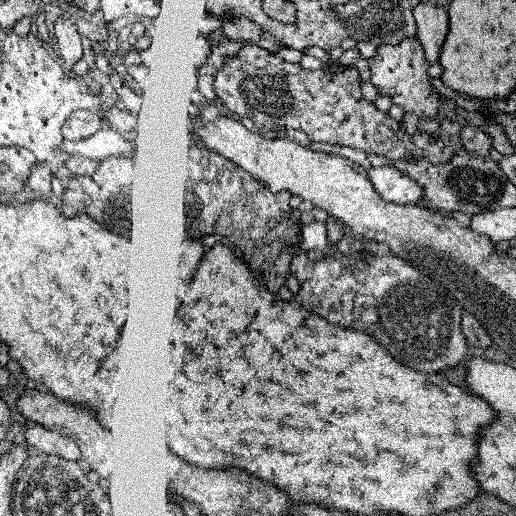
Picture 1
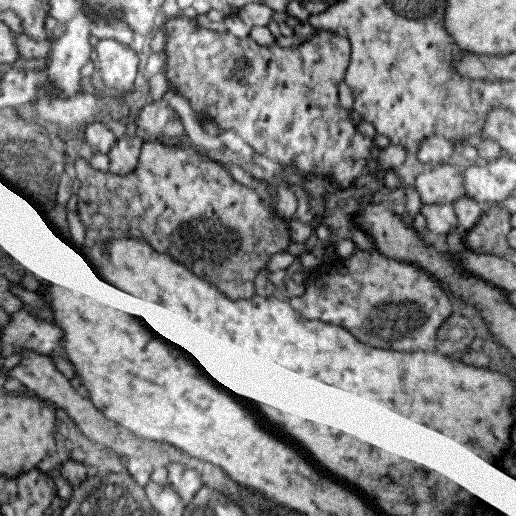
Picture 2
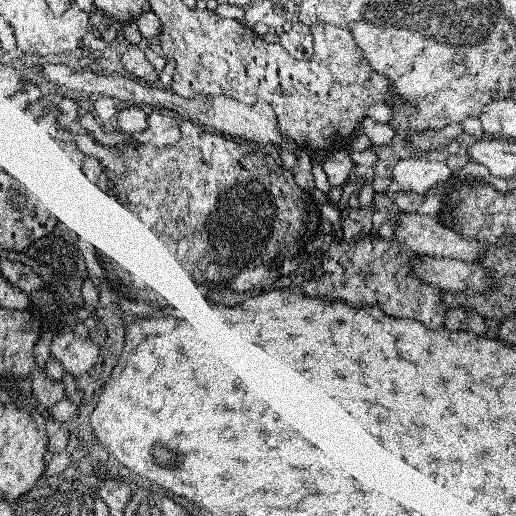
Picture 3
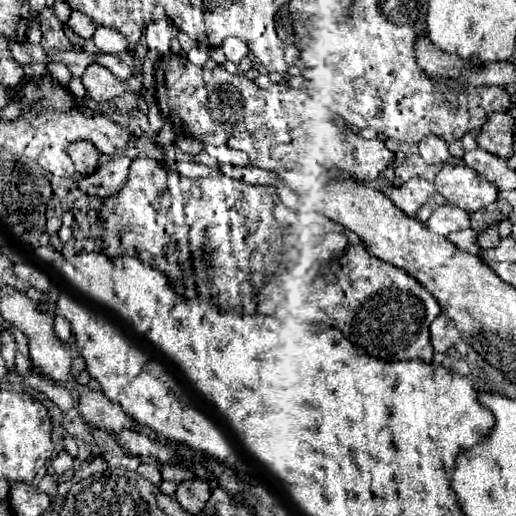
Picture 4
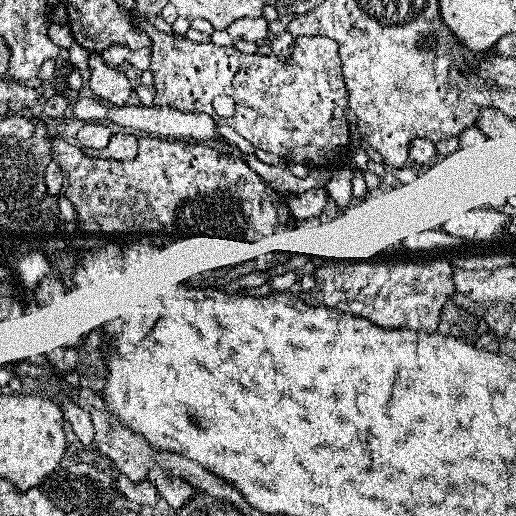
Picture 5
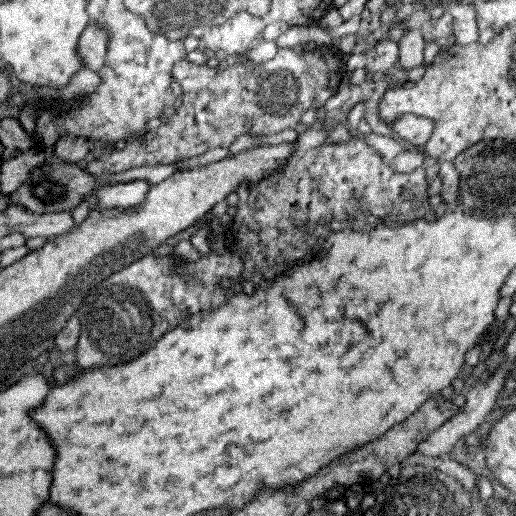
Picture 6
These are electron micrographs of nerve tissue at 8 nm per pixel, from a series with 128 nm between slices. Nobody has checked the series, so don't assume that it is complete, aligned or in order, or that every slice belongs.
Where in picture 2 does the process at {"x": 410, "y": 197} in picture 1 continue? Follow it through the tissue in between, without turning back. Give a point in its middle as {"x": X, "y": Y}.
{"x": 443, "y": 184}

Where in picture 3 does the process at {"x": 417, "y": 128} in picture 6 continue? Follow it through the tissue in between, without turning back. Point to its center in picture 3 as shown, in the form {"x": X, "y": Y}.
{"x": 131, "y": 120}

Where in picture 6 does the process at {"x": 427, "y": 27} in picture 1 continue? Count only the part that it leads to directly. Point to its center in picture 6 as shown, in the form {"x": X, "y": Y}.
{"x": 91, "y": 46}

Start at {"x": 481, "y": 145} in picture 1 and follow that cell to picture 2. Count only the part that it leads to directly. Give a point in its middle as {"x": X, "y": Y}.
{"x": 434, "y": 152}

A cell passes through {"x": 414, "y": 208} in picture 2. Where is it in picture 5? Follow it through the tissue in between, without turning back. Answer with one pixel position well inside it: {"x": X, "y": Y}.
{"x": 389, "y": 275}

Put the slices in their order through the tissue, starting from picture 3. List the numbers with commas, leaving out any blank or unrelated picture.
3, 5, 2, 4, 6, 1

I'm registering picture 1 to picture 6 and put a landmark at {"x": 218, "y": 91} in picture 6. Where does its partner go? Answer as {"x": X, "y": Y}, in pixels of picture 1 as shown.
{"x": 322, "y": 91}

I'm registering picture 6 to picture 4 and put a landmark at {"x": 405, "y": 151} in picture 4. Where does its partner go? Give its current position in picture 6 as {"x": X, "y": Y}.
{"x": 103, "y": 153}

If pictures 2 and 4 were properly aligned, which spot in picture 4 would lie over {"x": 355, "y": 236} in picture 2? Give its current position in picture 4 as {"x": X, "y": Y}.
{"x": 358, "y": 226}

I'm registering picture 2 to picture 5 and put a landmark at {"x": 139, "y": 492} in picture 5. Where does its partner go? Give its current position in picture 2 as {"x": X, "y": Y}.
{"x": 138, "y": 473}

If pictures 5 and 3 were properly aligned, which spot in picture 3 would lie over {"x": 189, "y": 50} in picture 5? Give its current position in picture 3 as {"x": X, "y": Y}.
{"x": 212, "y": 27}

